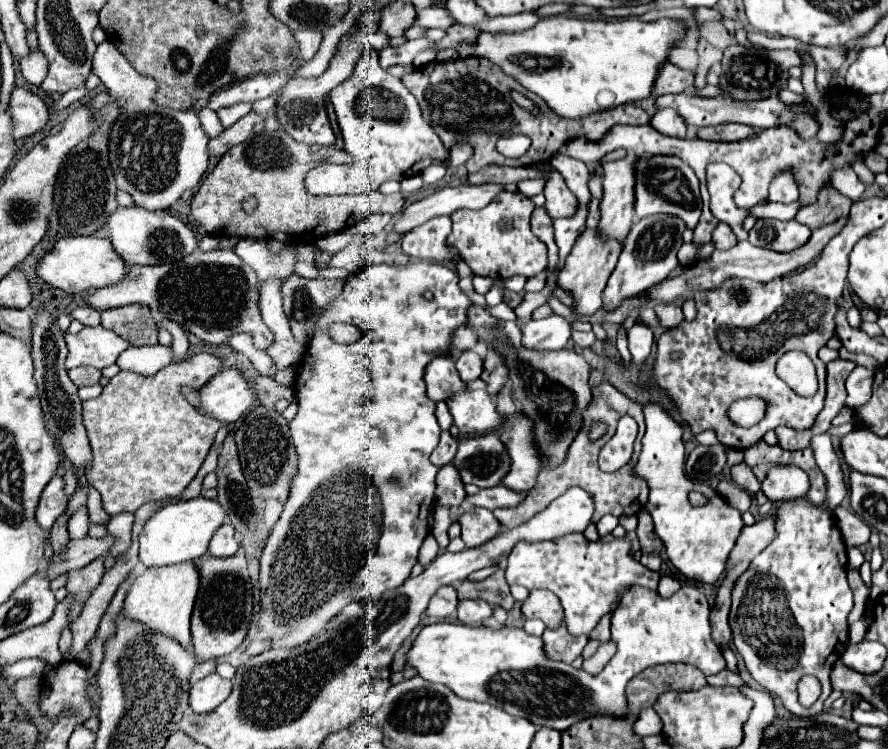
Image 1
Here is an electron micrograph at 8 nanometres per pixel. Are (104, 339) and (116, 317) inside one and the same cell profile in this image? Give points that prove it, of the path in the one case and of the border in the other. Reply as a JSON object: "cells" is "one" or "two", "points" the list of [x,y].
{"cells":"two","points":[[100,325],[116,332],[130,345]]}

